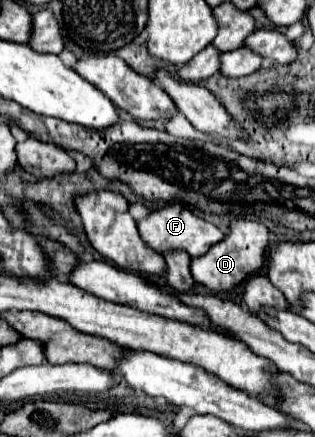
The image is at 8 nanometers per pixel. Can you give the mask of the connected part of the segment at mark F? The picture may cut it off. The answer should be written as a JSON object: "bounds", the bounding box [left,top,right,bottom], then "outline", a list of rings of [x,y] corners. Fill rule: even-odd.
{"bounds":[138,202,224,256],"outline":[[[172,202],[172,204],[166,204],[164,208],[150,212],[150,216],[142,220],[142,226],[138,230],[142,240],[160,254],[180,248],[180,250],[186,250],[190,256],[202,256],[208,252],[210,246],[214,246],[224,238],[224,234],[212,222],[206,222],[204,218],[196,216],[188,206],[180,202]]]}

